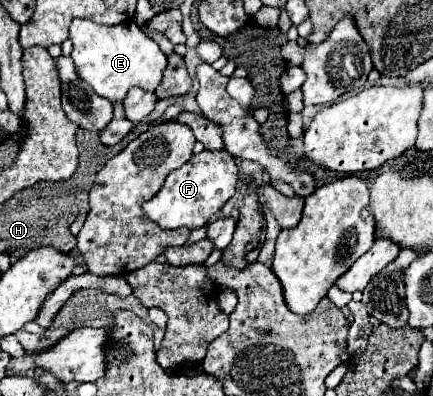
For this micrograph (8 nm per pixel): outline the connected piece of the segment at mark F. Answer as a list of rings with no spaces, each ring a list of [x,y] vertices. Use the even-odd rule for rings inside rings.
[[[202,150],[200,154],[194,154],[182,168],[174,170],[166,178],[160,192],[142,206],[144,218],[156,222],[164,230],[178,230],[182,226],[188,230],[198,230],[220,214],[222,206],[234,196],[236,182],[238,166],[226,150]]]

